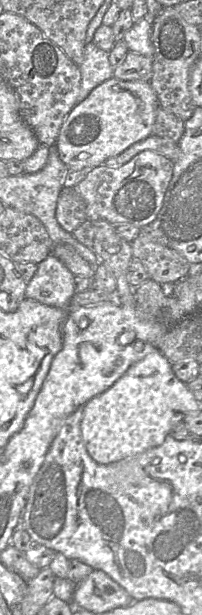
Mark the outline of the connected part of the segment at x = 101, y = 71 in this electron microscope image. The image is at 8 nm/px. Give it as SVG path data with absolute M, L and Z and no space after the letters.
M92 42L86 44L84 48L84 59L79 70L81 85L77 103L82 102L99 84L113 77L114 71L109 62L109 52Z

